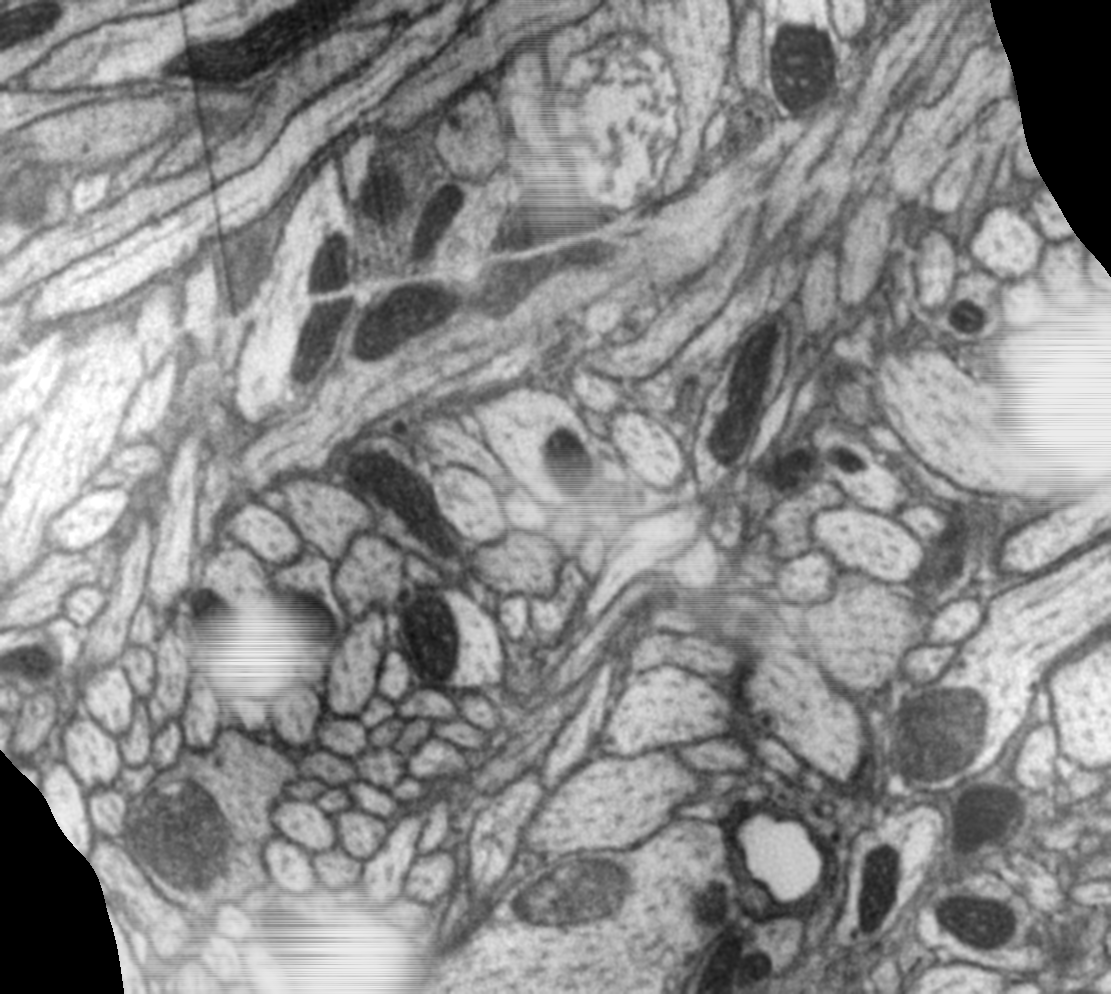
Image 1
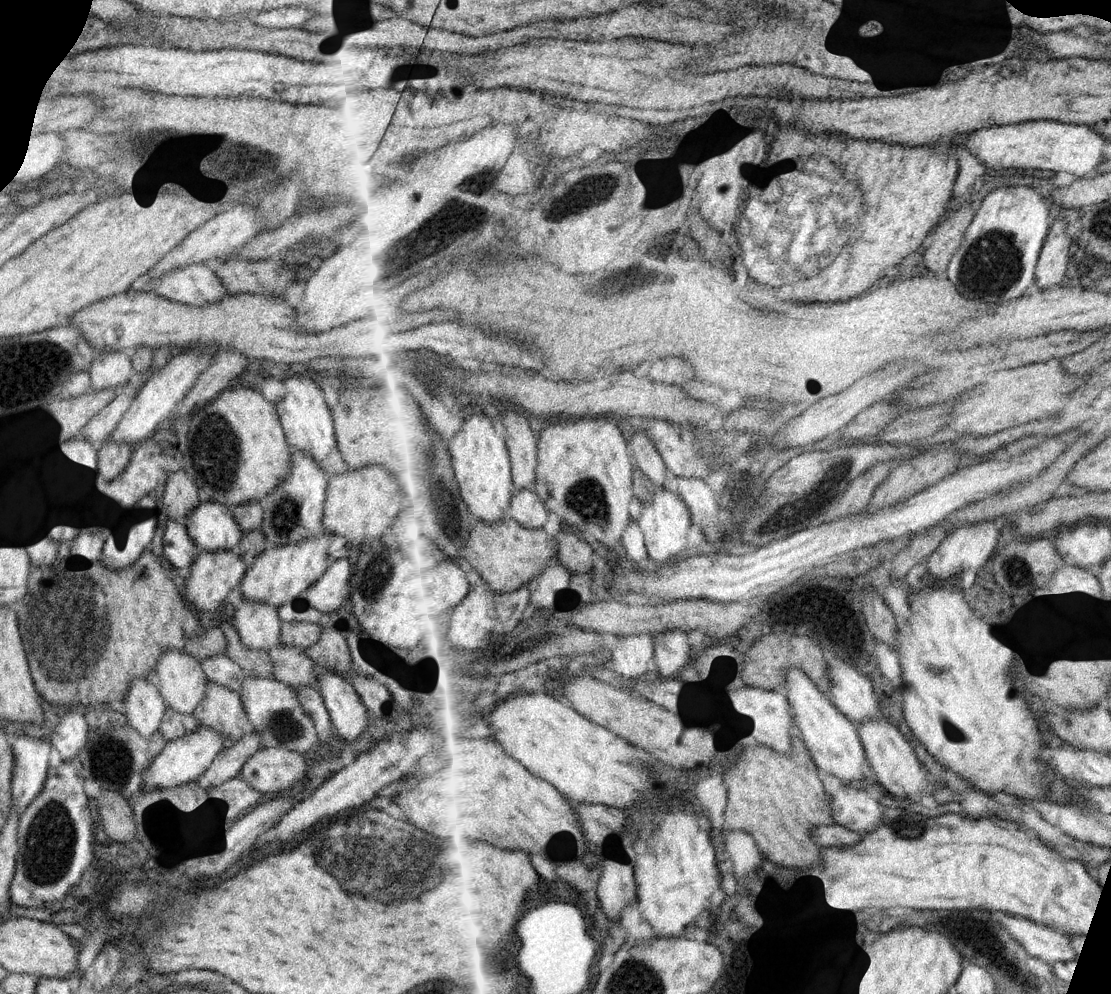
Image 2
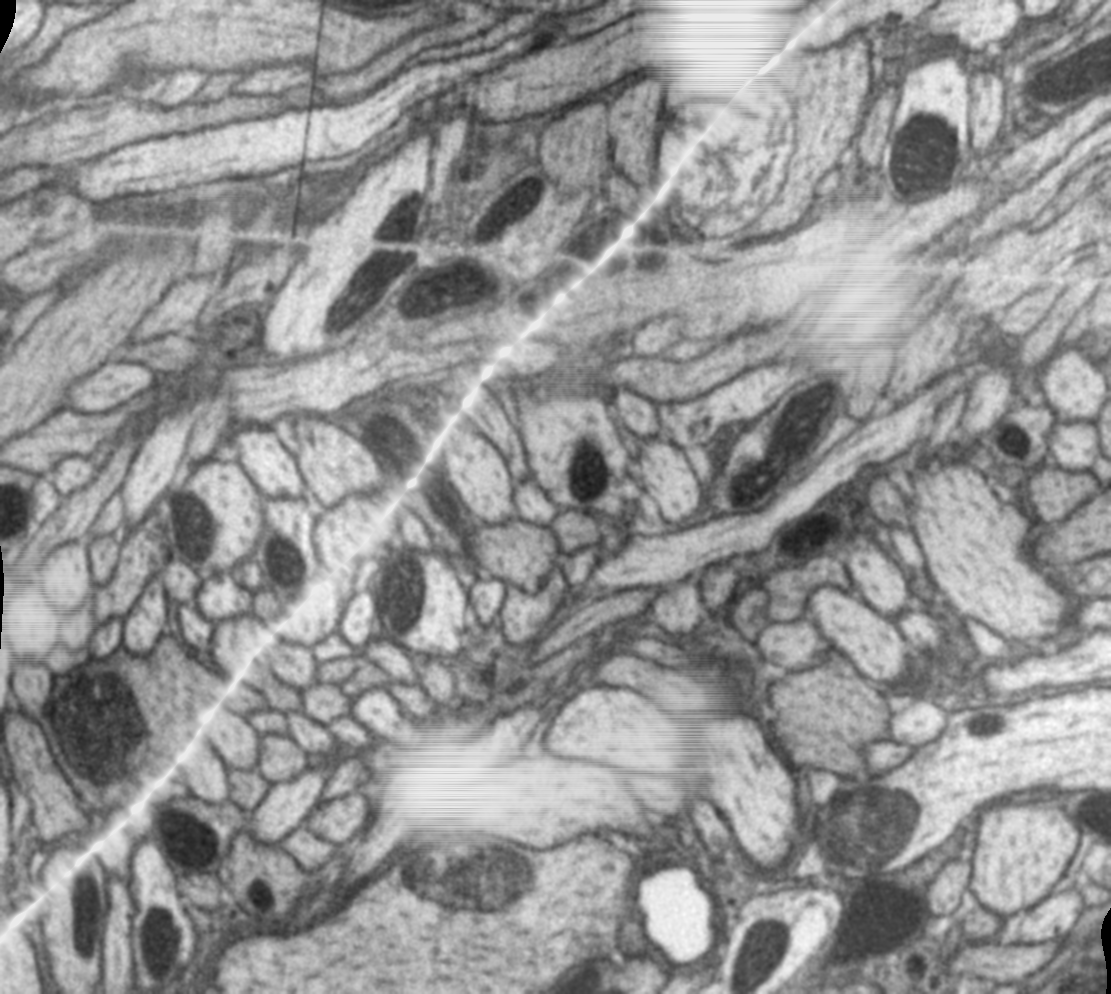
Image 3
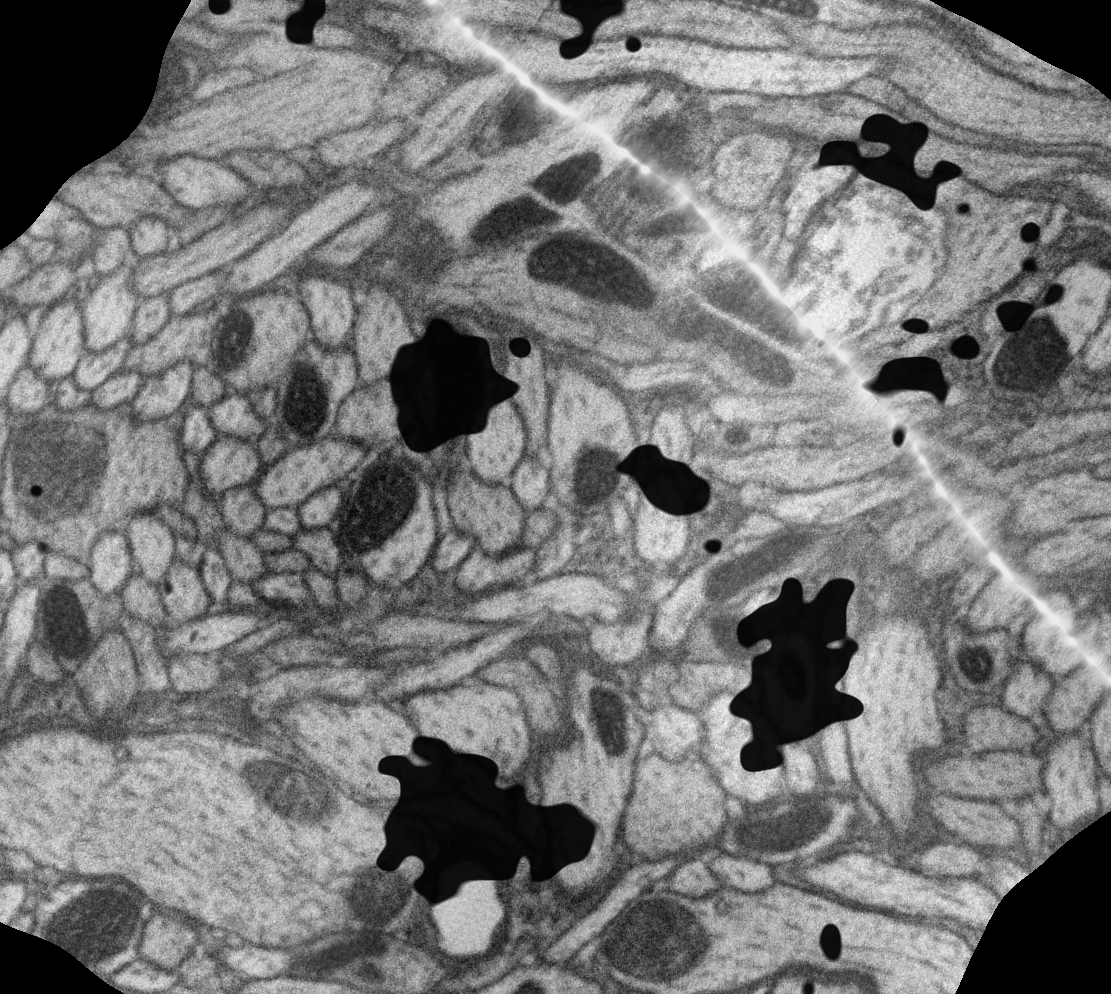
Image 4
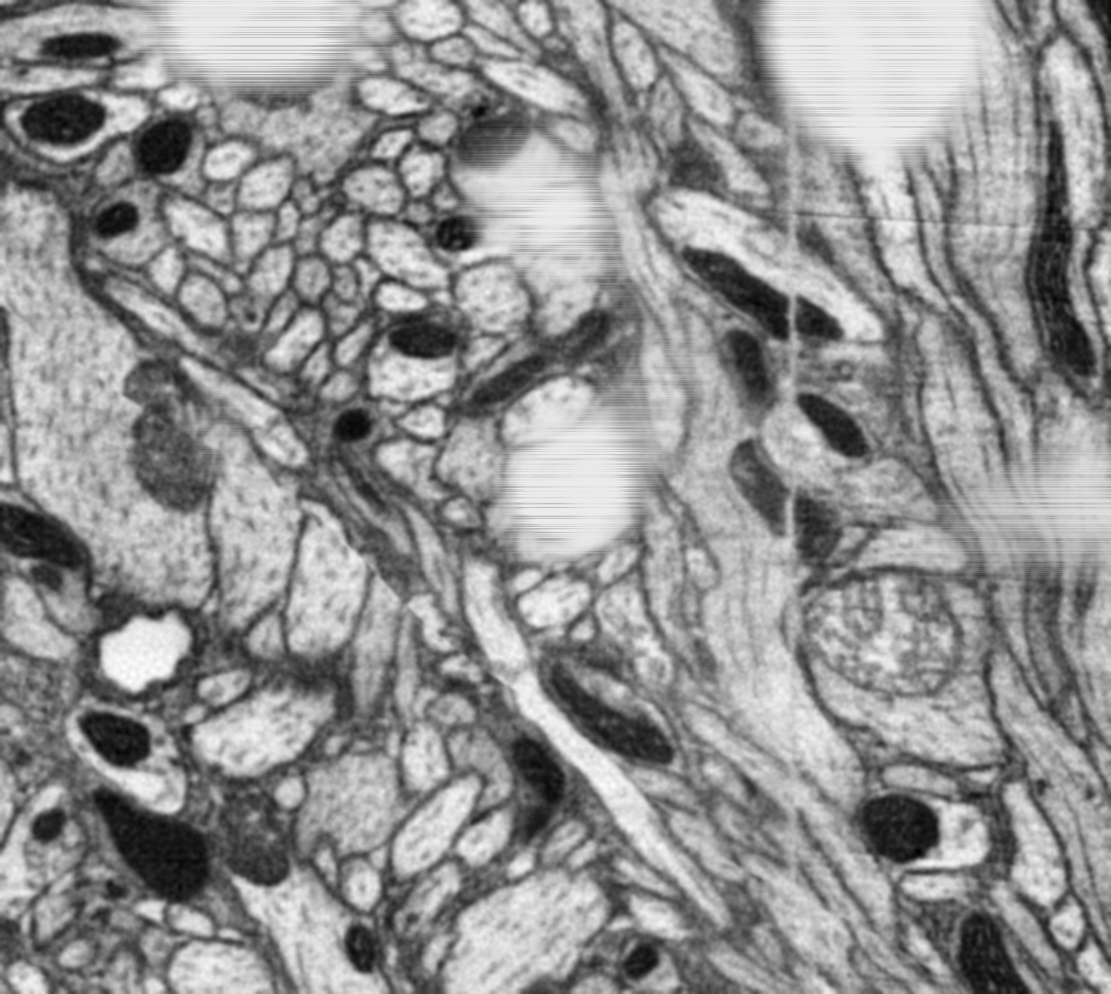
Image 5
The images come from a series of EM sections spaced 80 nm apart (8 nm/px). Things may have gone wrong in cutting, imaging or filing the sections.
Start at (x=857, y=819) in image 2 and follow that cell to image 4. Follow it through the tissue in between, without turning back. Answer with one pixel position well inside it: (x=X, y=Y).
(x=746, y=876)

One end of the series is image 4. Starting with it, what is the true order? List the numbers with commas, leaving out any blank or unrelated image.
4, 1, 3, 5, 2

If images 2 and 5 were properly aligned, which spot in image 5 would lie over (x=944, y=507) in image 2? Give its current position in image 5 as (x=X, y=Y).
(x=675, y=879)

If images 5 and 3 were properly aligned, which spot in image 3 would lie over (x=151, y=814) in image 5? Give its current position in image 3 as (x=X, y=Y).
(x=841, y=925)

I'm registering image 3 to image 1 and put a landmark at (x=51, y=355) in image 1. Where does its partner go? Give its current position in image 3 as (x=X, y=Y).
(x=109, y=221)

